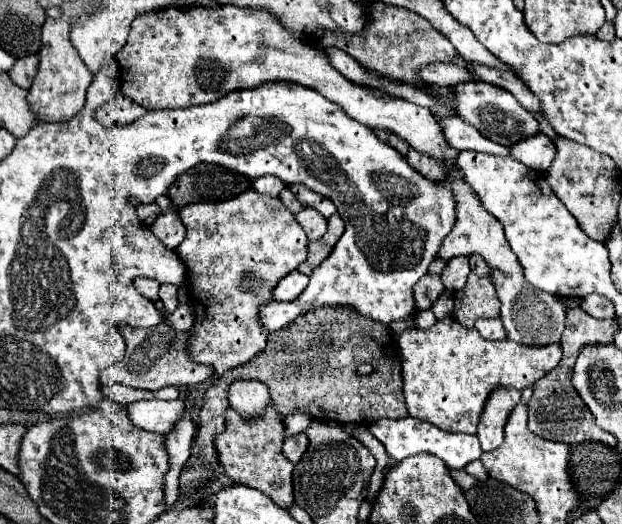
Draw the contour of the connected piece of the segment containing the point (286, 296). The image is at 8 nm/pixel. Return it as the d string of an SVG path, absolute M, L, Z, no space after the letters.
M291 272L289 276L285 276L279 284L277 284L277 288L275 288L275 300L287 300L287 302L291 302L291 300L295 300L295 298L299 298L301 296L301 292L305 290L305 286L309 284L309 276L307 274L301 274L301 272Z

